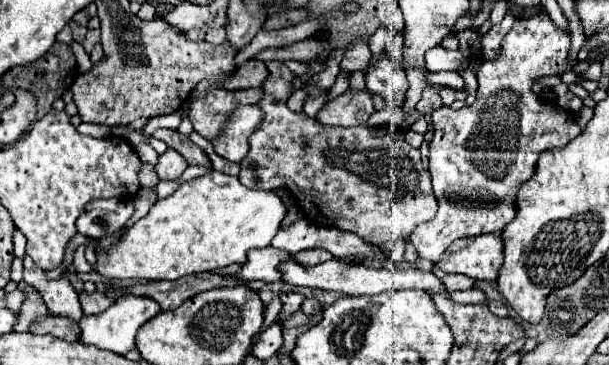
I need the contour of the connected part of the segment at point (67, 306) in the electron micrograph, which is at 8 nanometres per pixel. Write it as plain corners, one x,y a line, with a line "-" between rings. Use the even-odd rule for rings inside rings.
25,256
23,264
25,264
23,280
43,296
43,302
45,302
49,314
69,316
75,322
79,322
83,318
83,310
79,306
77,292
65,276
61,276
57,280
49,280
45,276
45,270
37,268
37,264
33,264
33,260
29,256

